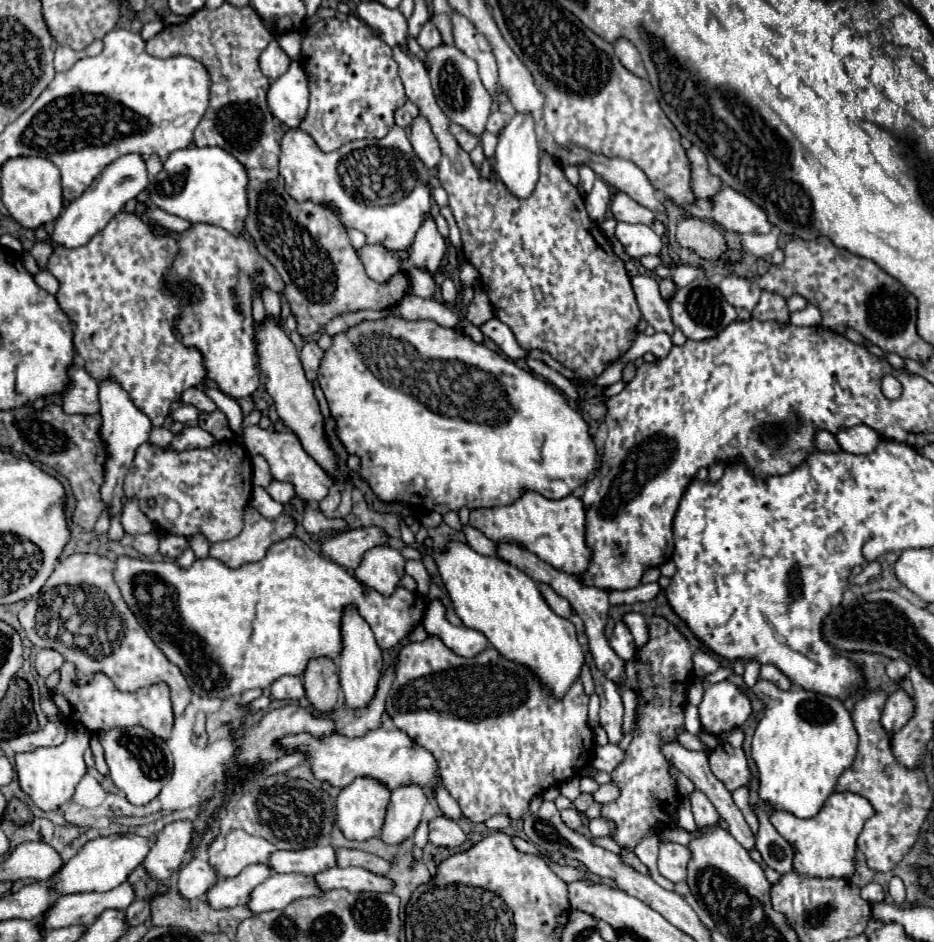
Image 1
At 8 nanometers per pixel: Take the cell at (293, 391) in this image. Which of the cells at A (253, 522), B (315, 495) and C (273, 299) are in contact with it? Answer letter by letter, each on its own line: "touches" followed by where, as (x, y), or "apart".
A: apart
B: touches (311, 455)
C: touches (272, 315)

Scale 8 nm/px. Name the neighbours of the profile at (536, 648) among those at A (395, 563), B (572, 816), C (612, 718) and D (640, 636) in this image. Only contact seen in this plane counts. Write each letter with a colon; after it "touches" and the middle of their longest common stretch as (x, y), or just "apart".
A: apart
B: apart
C: touches (583, 656)
D: apart

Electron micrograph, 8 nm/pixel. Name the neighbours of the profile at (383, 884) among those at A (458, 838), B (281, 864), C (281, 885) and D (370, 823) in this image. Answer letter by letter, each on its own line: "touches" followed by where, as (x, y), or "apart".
A: apart
B: touches (324, 871)
C: touches (315, 883)
D: apart

